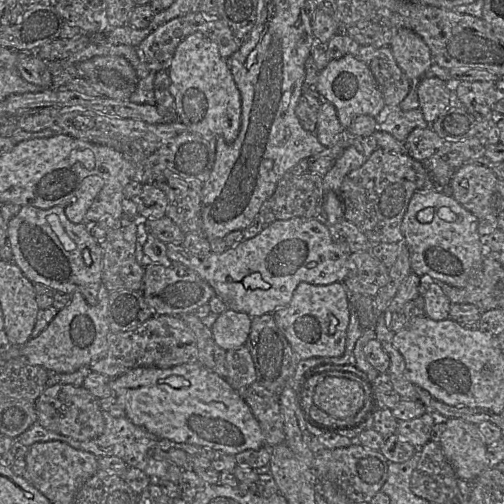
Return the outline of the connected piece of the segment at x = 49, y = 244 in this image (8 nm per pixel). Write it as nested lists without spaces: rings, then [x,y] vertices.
[[[63,206],[49,209],[21,207],[7,224],[7,243],[12,249],[14,263],[31,282],[43,284],[56,292],[68,295],[80,292],[89,305],[97,305],[98,292],[102,284],[102,249],[99,241],[90,234],[89,226],[70,222]]]

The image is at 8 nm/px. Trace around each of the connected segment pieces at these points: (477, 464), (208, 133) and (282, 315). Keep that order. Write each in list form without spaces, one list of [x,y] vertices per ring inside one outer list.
[[[448,419],[439,445],[459,479],[470,482],[489,468],[487,445],[473,423]]]
[[[201,32],[190,34],[177,46],[168,73],[177,121],[203,137],[221,136],[233,143],[241,127],[241,94],[218,45]]]
[[[301,282],[290,303],[273,312],[278,328],[300,359],[343,355],[350,321],[350,294],[343,282],[328,285]]]

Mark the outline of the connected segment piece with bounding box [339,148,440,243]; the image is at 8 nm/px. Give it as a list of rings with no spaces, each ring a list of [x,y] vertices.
[[[379,148],[367,158],[360,168],[347,174],[339,189],[339,195],[344,209],[344,218],[362,231],[372,243],[399,243],[404,242],[401,225],[412,196],[417,192],[432,190],[440,189],[424,167],[423,162],[414,160],[407,153]]]

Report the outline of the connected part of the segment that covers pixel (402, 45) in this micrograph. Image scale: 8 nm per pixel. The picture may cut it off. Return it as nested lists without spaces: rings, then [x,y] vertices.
[[[393,30],[390,48],[398,66],[410,81],[419,81],[434,63],[429,47],[411,30]]]

